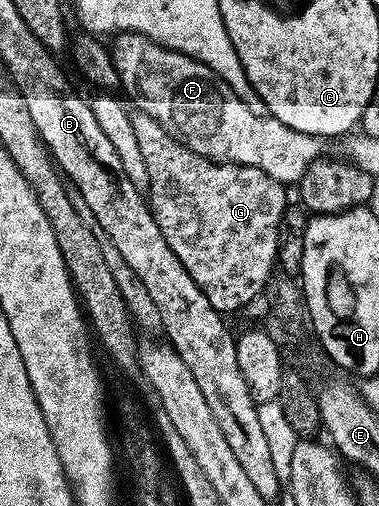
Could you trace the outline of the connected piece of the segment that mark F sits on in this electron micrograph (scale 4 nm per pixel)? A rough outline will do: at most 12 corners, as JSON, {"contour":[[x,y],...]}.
{"contour":[[139,32],[120,89],[193,154],[298,185],[324,137],[249,110],[209,66]]}

